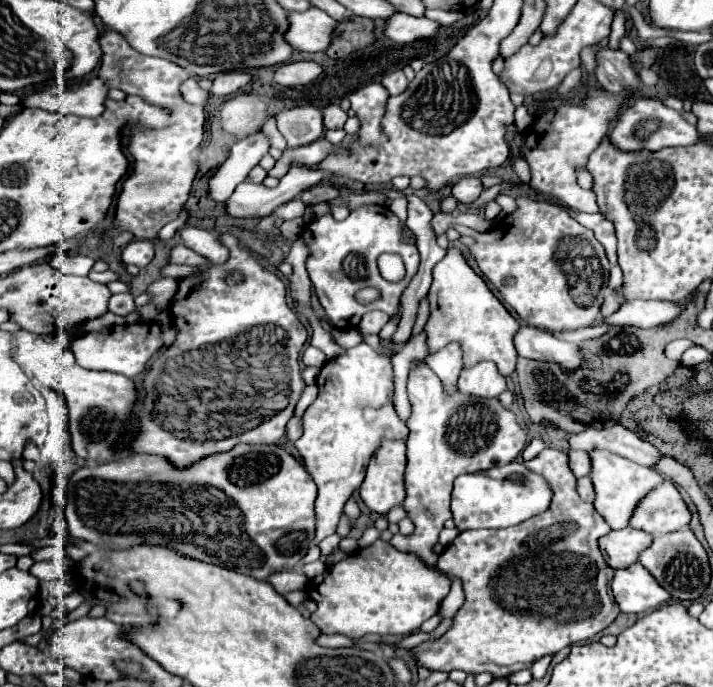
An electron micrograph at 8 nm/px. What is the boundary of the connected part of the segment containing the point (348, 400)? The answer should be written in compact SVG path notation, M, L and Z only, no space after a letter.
M360 344L356 348L346 350L340 358L328 360L318 378L318 398L306 408L302 416L304 424L304 434L300 440L296 440L296 448L304 460L304 466L308 468L310 476L314 478L318 486L318 500L316 500L316 538L314 542L320 544L326 536L336 532L342 508L346 500L352 496L356 488L360 488L364 480L364 470L370 460L370 456L376 452L376 448L382 444L382 440L406 440L408 438L408 428L406 424L398 418L394 406L392 406L392 394L394 394L394 382L392 382L392 362L390 354L378 354L374 352L368 344Z

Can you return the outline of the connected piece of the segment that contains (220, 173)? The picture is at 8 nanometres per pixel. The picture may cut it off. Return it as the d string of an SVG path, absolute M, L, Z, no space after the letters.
M262 132L238 140L232 146L226 162L210 178L208 198L214 202L226 202L234 188L246 180L248 172L260 162L264 154L268 154L268 138Z

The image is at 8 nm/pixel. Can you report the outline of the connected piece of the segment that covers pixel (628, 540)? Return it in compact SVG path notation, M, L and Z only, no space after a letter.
M624 528L624 530L612 530L608 536L604 536L600 540L600 550L604 554L606 564L618 570L638 562L640 552L644 552L650 544L652 544L650 534L634 528Z

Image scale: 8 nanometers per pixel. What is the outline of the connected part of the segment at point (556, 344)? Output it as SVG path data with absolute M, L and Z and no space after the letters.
M524 326L518 330L516 350L522 358L554 362L568 372L584 364L584 356L578 344L558 340L554 334L532 326Z

